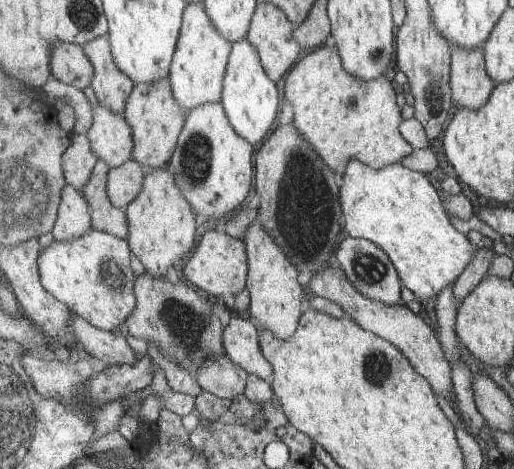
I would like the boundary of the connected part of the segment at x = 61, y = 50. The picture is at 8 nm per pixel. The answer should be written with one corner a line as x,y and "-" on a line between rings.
58,41
52,47
50,66
52,76
68,86
85,89
92,85
95,70
82,45

